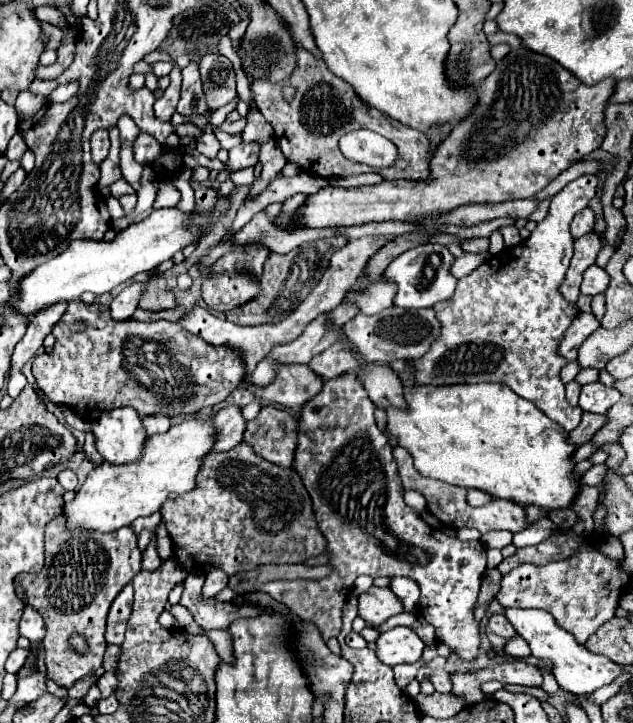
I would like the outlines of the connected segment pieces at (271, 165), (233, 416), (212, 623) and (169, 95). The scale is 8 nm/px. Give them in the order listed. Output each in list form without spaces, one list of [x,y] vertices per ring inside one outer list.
[[[268,141],[266,145],[260,147],[260,163],[262,163],[262,175],[252,183],[250,189],[252,197],[256,197],[262,189],[266,189],[268,183],[276,179],[280,175],[278,171],[282,171],[282,167],[286,165],[286,157],[276,141]]]
[[[226,403],[214,417],[216,427],[220,429],[220,435],[216,439],[214,449],[218,451],[228,451],[232,447],[236,447],[242,441],[244,429],[246,429],[246,421],[242,419],[242,409],[234,403]]]
[[[190,573],[184,581],[184,593],[180,599],[180,605],[184,605],[194,615],[194,621],[200,627],[228,629],[230,623],[234,623],[240,617],[254,617],[252,611],[256,611],[256,607],[254,609],[250,607],[250,615],[248,615],[244,607],[236,607],[234,603],[222,603],[214,597],[206,599],[202,595],[202,585],[204,585],[204,575]]]
[[[174,65],[172,73],[170,73],[170,87],[156,99],[154,103],[154,115],[160,121],[170,121],[174,111],[176,111],[176,103],[180,99],[180,69]]]

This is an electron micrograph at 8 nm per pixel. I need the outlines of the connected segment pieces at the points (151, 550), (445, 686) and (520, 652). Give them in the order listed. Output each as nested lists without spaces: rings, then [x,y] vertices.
[[[154,531],[154,537],[152,537],[152,543],[144,549],[144,559],[142,559],[142,567],[146,571],[154,571],[160,567],[160,555],[158,555],[158,549],[156,549],[156,531]]]
[[[432,671],[428,675],[428,679],[432,681],[434,689],[440,691],[440,693],[450,693],[452,691],[452,681],[450,681],[450,673],[446,671]]]
[[[514,637],[506,643],[506,649],[504,649],[508,655],[512,657],[530,657],[530,649],[528,649],[528,643],[522,639],[522,637]]]

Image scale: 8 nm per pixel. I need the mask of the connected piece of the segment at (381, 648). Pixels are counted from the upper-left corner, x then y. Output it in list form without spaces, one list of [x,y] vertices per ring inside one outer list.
[[[394,627],[376,639],[376,657],[388,667],[416,663],[422,657],[422,651],[424,643],[410,627]]]

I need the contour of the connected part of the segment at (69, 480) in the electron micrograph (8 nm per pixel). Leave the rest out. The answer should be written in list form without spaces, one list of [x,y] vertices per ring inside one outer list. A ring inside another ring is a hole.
[[[64,469],[56,479],[58,479],[58,483],[60,483],[66,491],[74,491],[76,485],[78,485],[78,477],[76,477],[76,473],[70,471],[70,469]]]

